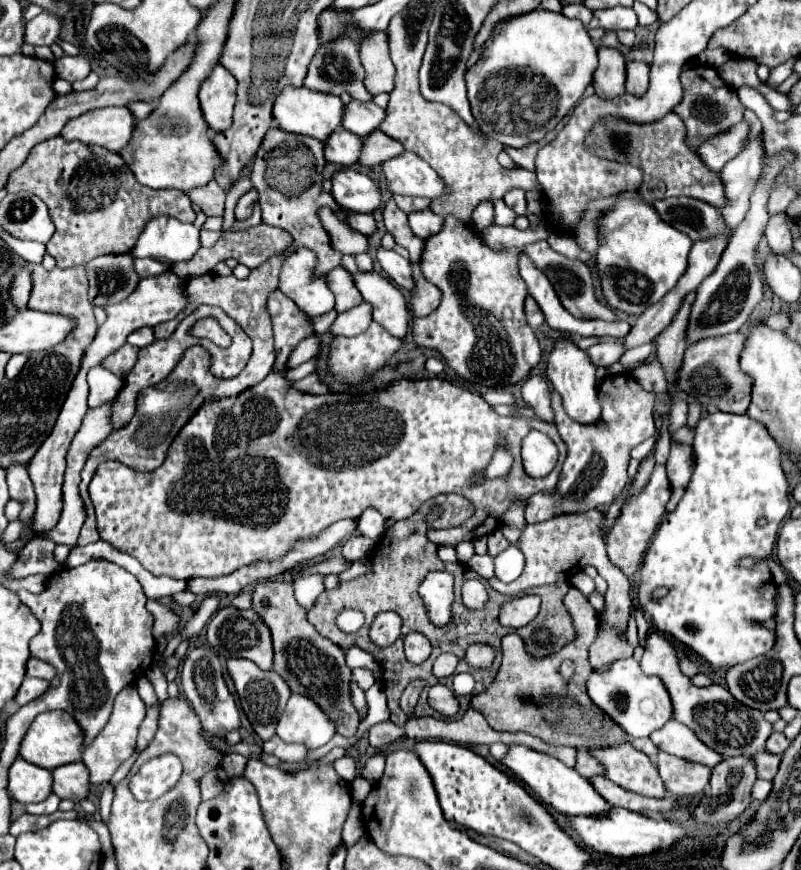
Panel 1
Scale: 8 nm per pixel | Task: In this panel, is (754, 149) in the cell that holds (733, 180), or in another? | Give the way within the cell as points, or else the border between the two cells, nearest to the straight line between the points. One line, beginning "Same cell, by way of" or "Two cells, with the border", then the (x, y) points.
Same cell, by way of (743, 164)

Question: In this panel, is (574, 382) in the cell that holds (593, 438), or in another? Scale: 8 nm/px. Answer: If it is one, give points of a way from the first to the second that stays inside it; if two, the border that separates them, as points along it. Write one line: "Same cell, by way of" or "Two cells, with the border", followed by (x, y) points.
Two cells, with the border (552, 389), (560, 394), (565, 412), (574, 421), (579, 421), (584, 425), (603, 427), (605, 423), (601, 416), (602, 408), (597, 388)

